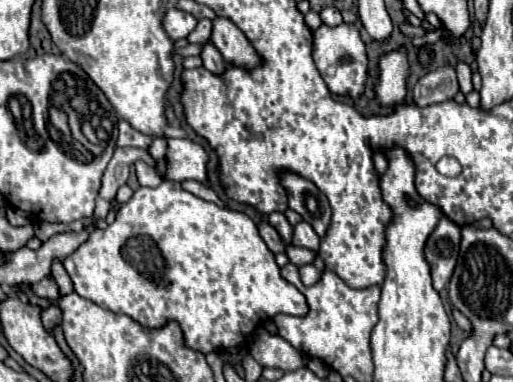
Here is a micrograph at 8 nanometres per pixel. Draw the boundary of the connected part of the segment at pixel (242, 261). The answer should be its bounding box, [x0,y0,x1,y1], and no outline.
[62,180,308,354]

